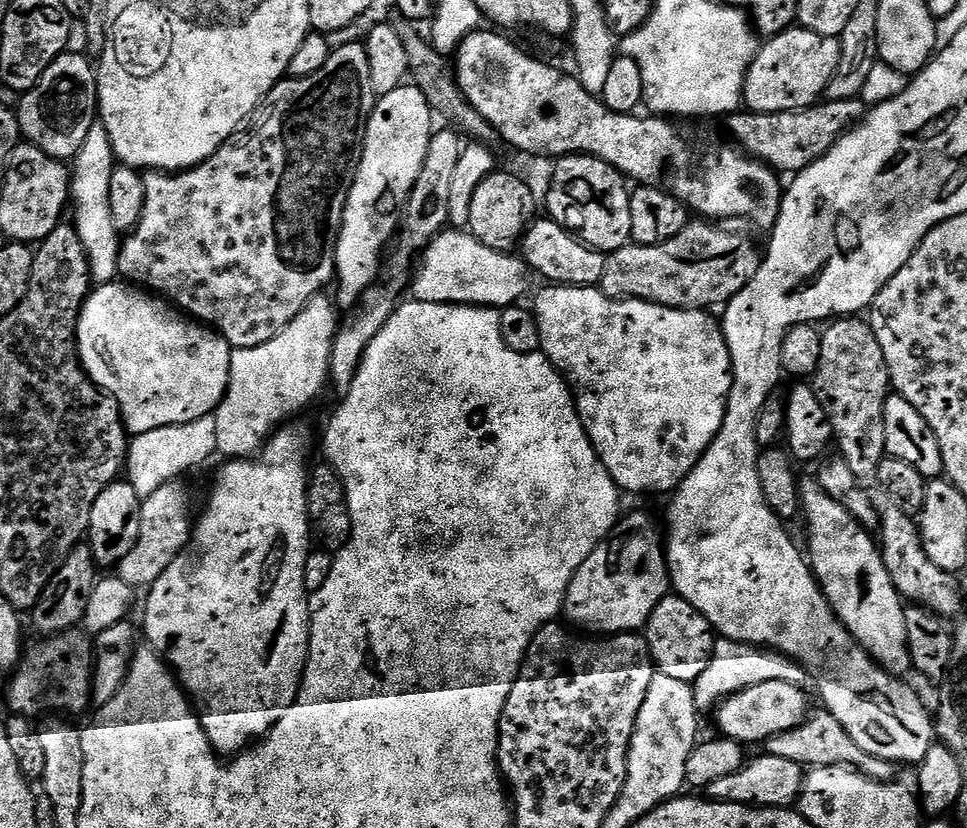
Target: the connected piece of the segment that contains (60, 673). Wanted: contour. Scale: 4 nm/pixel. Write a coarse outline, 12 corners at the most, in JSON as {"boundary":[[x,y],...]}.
{"boundary":[[83,630],[23,649],[8,712],[76,718],[92,704]]}

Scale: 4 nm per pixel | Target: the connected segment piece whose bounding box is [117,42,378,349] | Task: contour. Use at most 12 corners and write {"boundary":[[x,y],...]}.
{"boundary":[[363,43],[145,171],[119,275],[233,349],[333,283]]}

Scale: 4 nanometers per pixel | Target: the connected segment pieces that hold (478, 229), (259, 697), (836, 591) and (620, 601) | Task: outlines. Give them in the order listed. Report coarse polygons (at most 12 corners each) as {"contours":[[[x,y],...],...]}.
{"contours":[[[491,172],[470,198],[467,231],[511,253],[536,212],[520,176]],[[308,440],[229,459],[142,636],[231,758],[308,664]],[[801,479],[806,556],[880,667],[913,666],[906,604],[873,533]],[[644,512],[574,574],[567,623],[636,632],[669,595],[666,544]]]}

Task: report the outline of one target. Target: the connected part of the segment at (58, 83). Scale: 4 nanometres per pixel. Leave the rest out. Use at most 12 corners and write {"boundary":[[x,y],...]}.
{"boundary":[[65,50],[19,97],[20,134],[61,162],[98,120],[96,73]]}

